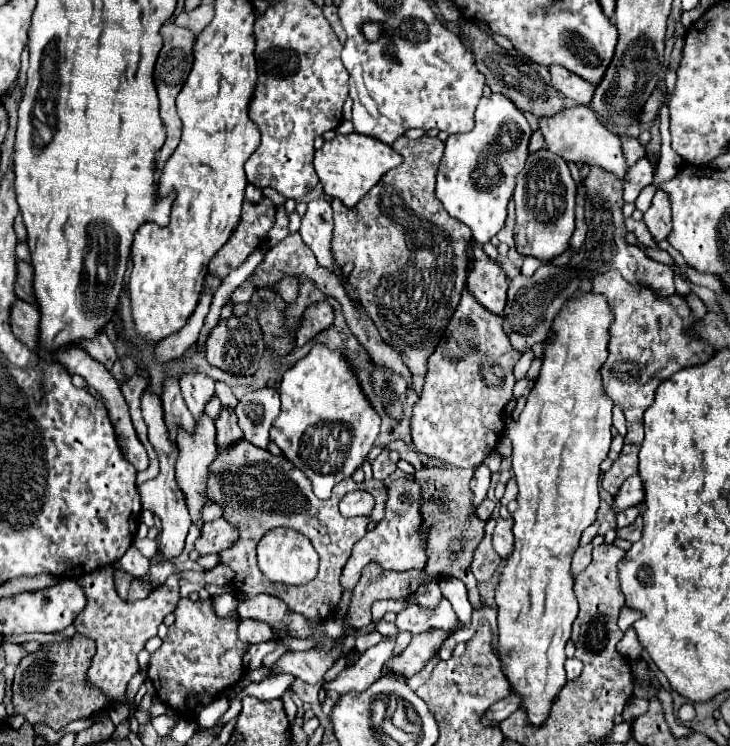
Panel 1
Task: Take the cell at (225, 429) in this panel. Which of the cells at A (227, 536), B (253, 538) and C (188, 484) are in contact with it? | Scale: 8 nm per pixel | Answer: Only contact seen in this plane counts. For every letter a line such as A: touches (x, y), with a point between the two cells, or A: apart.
A: apart
B: touches (232, 444)
C: touches (215, 433)

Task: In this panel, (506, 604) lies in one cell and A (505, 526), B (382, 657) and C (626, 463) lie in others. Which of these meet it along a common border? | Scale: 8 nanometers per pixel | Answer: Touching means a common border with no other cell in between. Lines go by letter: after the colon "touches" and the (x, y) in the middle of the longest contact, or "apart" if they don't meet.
A: touches (513, 537)
B: apart
C: touches (607, 345)

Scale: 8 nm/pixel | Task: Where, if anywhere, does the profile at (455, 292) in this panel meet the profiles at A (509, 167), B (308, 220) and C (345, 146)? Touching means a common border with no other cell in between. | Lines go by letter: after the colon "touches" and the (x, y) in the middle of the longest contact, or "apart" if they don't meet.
A: touches (442, 203)
B: touches (331, 235)
C: touches (374, 185)

